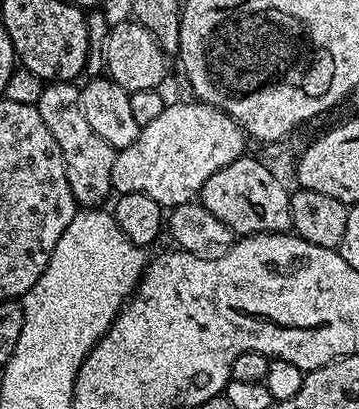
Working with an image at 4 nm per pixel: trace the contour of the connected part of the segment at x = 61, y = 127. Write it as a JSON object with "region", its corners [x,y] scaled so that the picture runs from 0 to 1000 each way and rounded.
{"region":[[[145,200],[120,208],[103,264],[111,286],[123,291],[123,303],[134,303],[134,323],[145,323],[145,333],[156,333],[156,352],[167,352],[167,372],[178,381],[178,401],[189,421],[189,460],[201,460],[209,496],[228,509],[281,506],[292,496],[284,491],[295,482],[304,487],[312,474],[312,401],[323,369],[301,352],[301,342],[290,342],[279,333],[267,333],[267,323],[256,323],[256,303],[245,303],[245,293],[234,284],[220,213],[206,200]]]}

